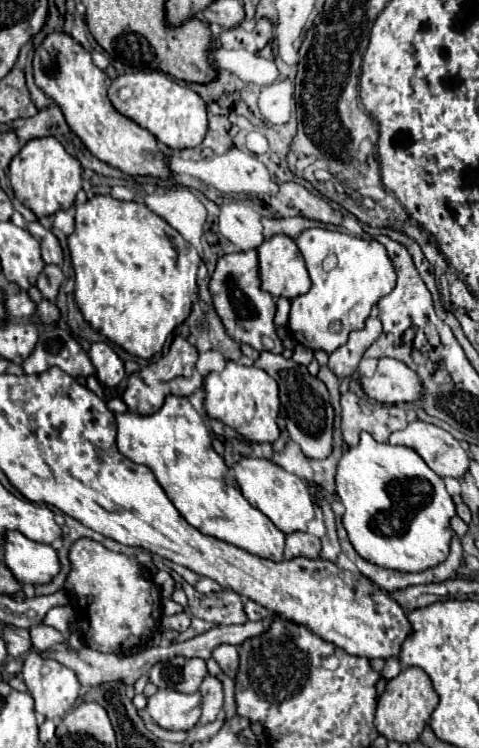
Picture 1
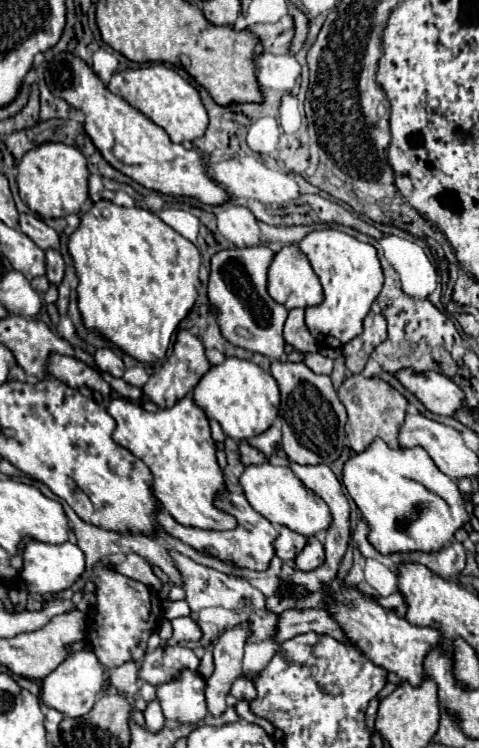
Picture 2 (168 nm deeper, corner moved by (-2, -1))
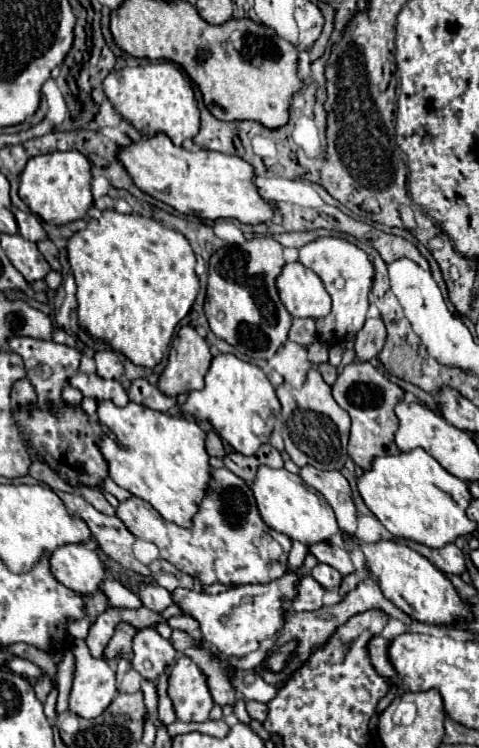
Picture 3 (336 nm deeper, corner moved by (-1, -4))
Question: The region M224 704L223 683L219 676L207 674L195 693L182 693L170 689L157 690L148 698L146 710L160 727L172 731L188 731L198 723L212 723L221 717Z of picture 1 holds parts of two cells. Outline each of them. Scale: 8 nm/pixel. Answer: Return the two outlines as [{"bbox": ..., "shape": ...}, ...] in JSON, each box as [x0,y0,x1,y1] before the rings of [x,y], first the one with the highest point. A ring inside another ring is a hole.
[{"bbox":[199,674,224,723],"shape":[[[207,674],[200,684],[202,714],[199,723],[212,723],[221,717],[224,704],[223,683],[219,676]]]},{"bbox":[145,689,202,732],"shape":[[[158,689],[148,698],[145,709],[163,729],[187,732],[199,723],[202,714],[201,694],[199,691],[182,693]]]}]

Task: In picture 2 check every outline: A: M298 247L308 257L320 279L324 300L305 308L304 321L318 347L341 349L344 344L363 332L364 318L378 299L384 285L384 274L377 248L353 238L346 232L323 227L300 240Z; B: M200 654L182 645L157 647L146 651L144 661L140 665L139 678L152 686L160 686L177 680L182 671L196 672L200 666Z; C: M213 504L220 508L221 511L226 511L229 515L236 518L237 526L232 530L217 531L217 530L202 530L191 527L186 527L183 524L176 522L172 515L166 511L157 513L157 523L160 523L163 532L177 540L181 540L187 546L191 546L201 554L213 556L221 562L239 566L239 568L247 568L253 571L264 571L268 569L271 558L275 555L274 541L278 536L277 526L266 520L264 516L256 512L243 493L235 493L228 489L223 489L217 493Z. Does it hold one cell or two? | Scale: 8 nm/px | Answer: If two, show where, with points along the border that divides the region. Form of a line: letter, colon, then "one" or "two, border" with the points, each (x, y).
A: one
B: one
C: one

